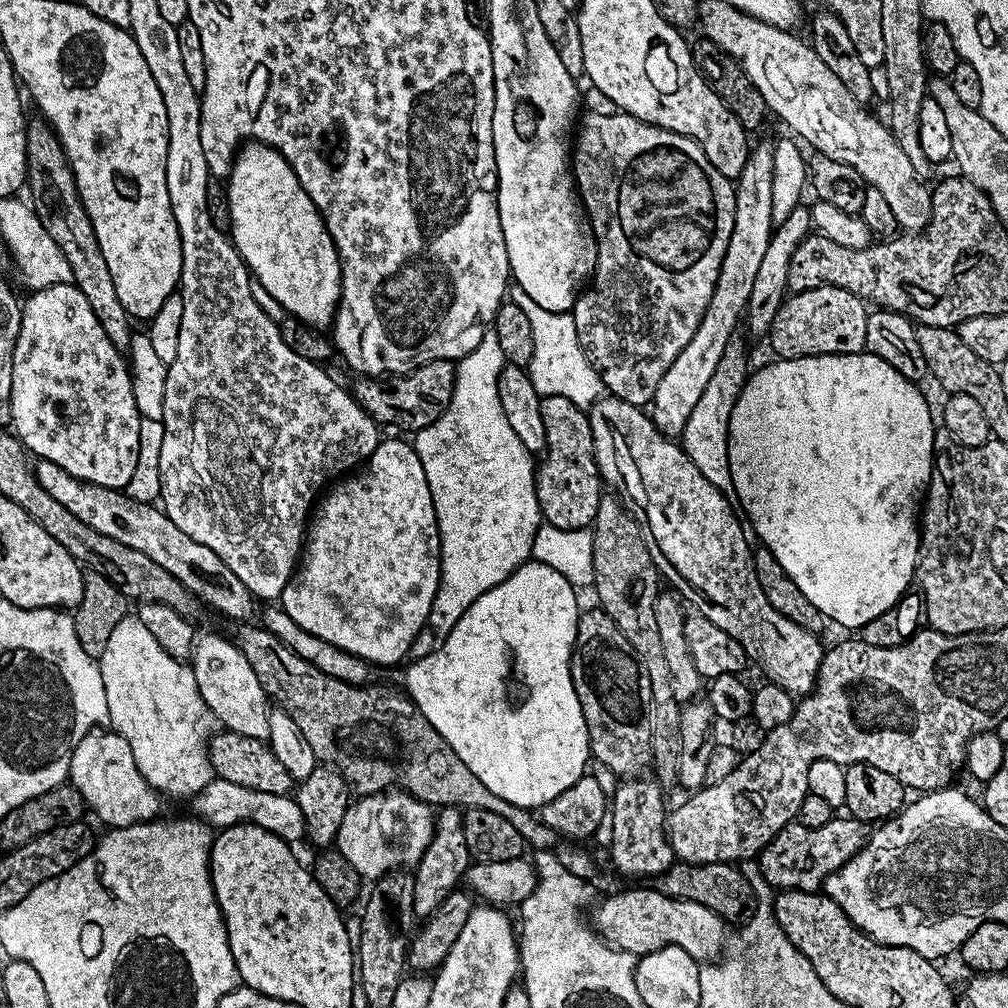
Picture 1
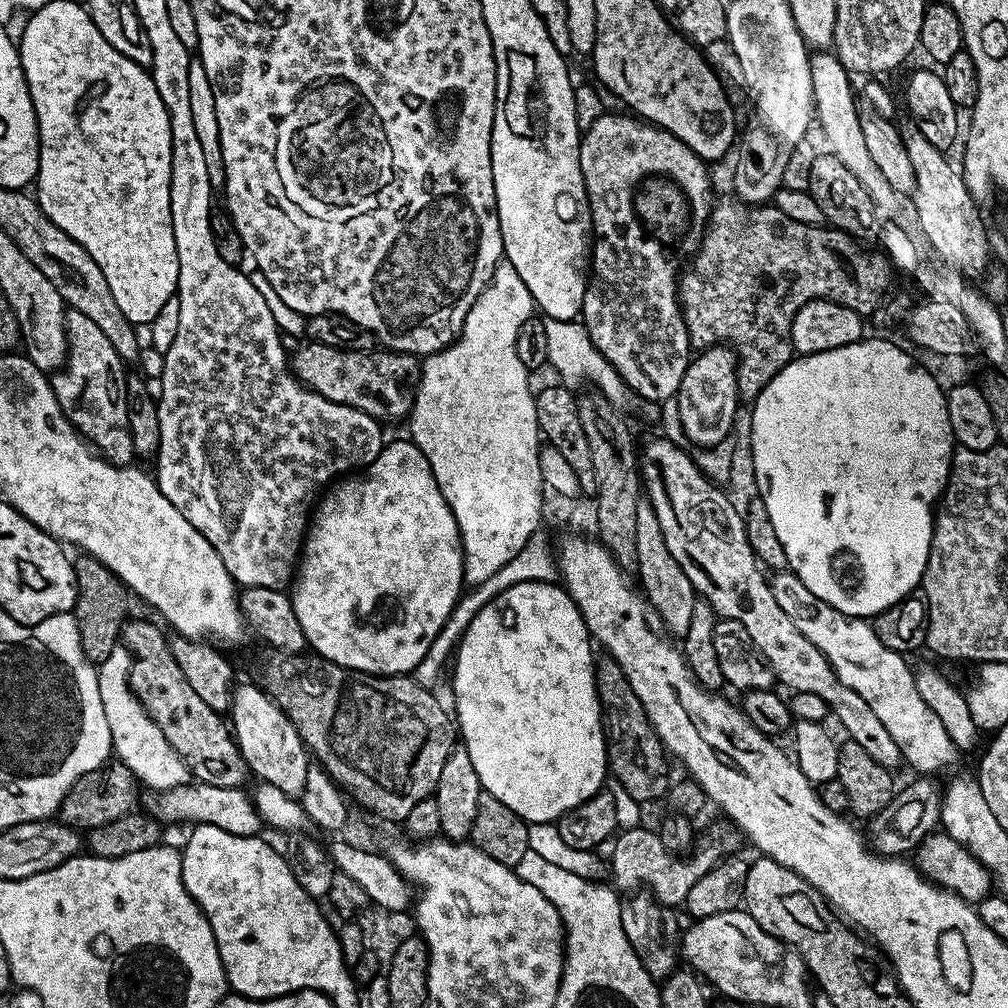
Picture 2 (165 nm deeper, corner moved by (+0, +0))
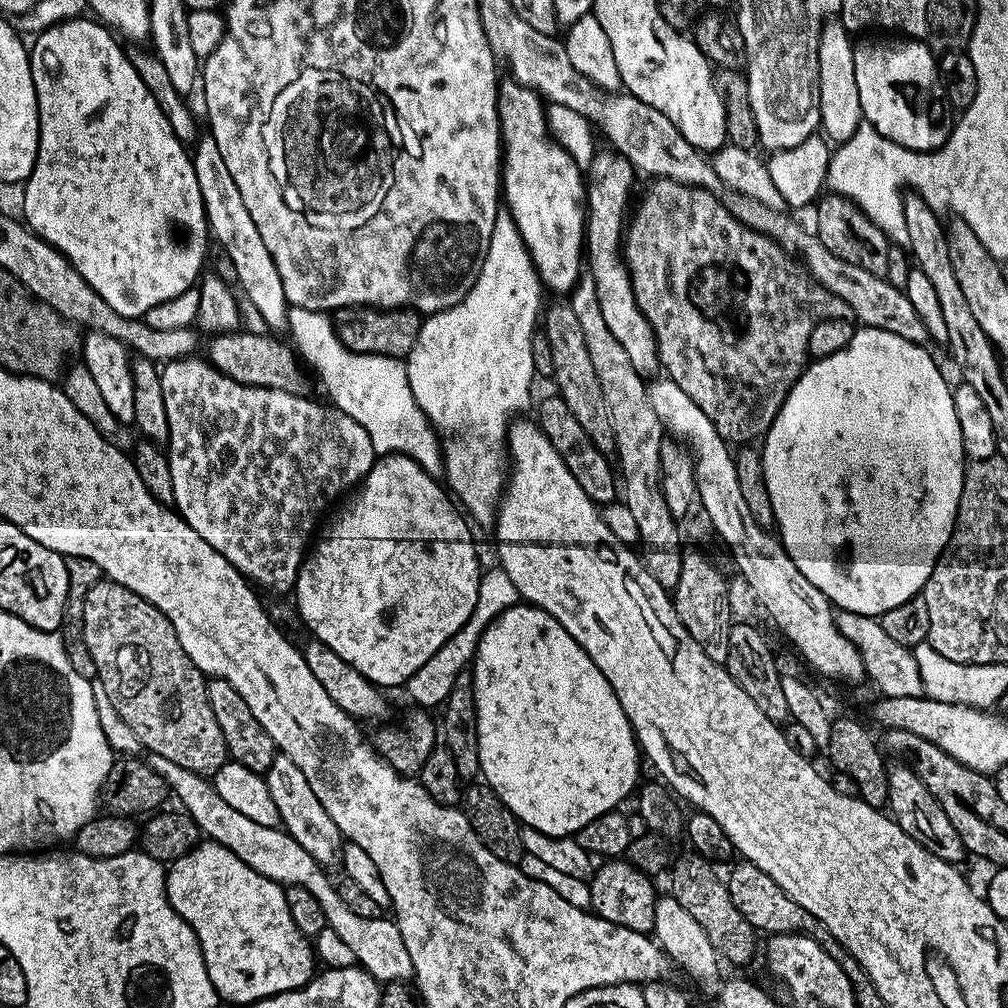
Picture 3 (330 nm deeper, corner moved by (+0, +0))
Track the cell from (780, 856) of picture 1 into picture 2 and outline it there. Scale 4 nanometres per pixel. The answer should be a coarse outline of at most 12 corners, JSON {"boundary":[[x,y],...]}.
{"boundary":[[941,785],[899,789],[867,821],[885,858],[915,853],[940,824]]}

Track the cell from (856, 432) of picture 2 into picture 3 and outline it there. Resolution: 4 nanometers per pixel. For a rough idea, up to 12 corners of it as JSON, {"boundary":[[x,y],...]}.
{"boundary":[[857,327],[763,437],[794,566],[879,618],[966,467],[927,347]]}

